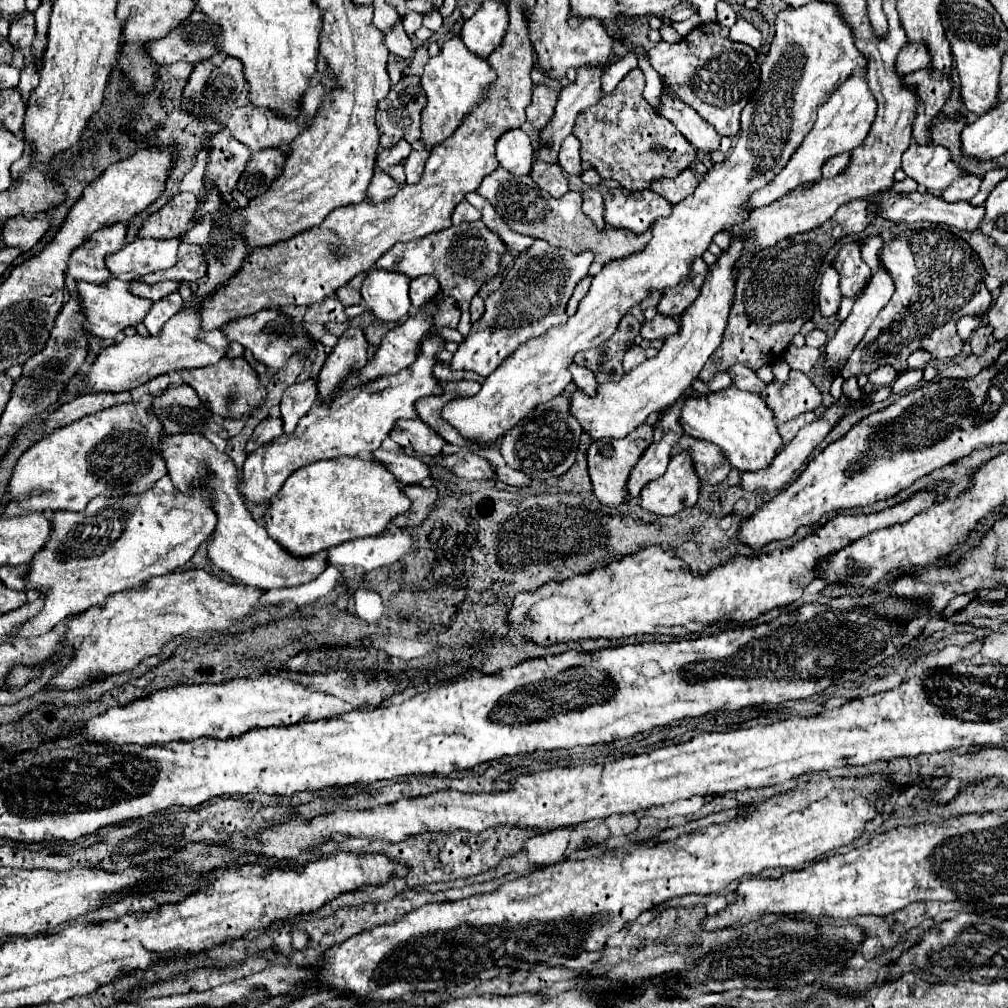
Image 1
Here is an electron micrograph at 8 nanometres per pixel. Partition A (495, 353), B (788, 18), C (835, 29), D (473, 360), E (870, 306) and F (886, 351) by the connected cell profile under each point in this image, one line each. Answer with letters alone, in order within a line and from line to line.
A D
B C
E
F

